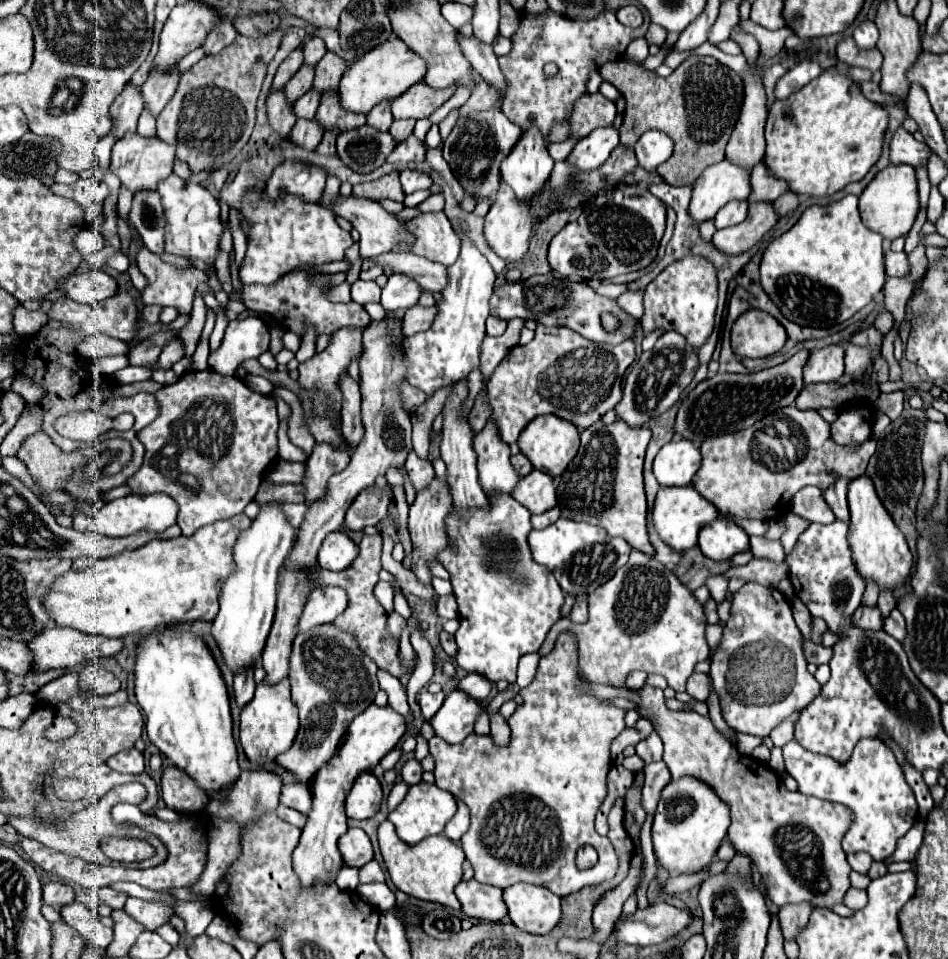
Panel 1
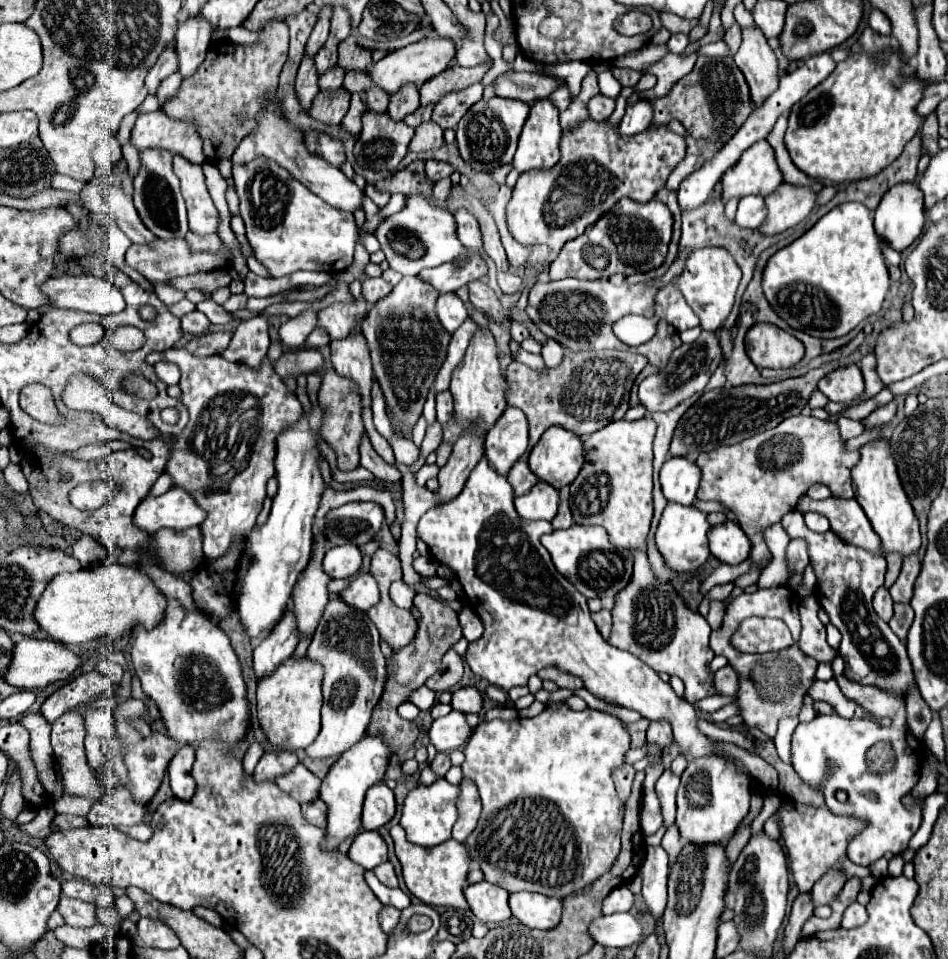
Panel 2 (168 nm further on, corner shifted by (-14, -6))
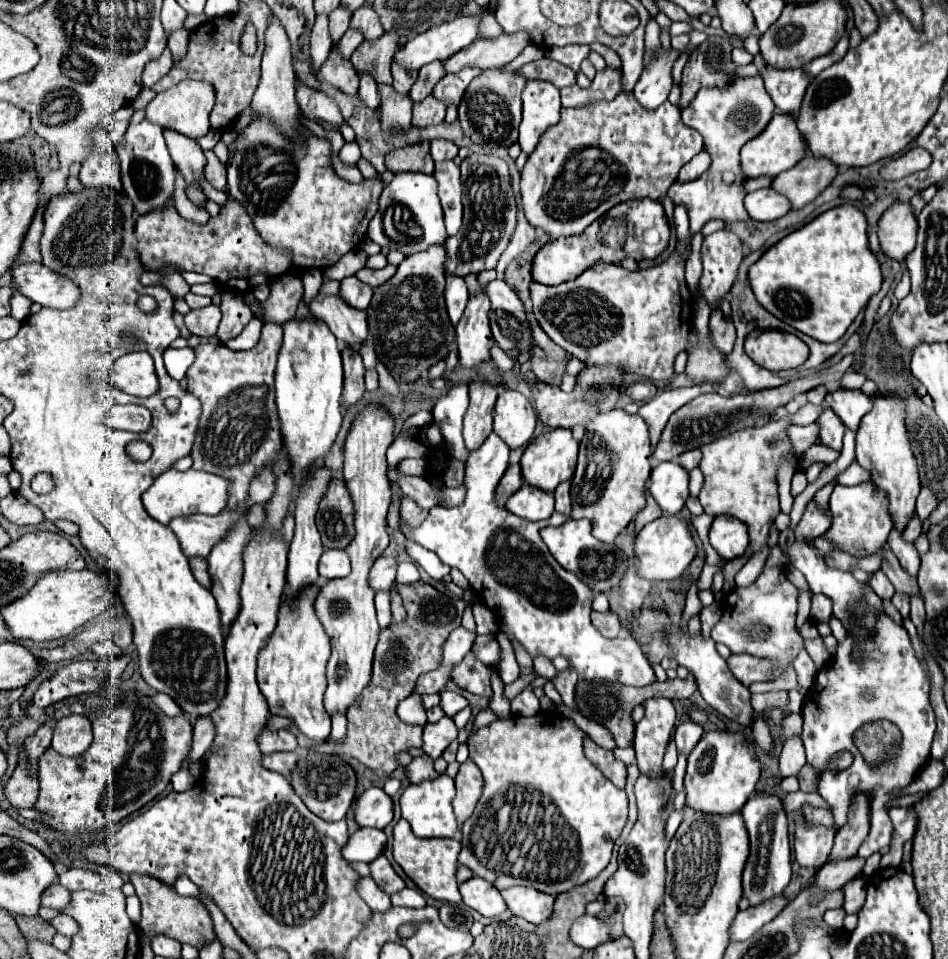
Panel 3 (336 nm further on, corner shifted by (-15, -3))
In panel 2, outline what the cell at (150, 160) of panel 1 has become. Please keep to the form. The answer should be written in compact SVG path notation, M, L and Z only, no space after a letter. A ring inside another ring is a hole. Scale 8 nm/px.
M162 111L138 115L130 143L138 153L146 149L160 149L168 151L172 157L184 157L190 163L206 161L202 155L202 141L198 141L194 127L170 121Z

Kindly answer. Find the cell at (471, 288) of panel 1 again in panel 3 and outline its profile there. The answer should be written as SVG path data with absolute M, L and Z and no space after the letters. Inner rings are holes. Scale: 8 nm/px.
M453 160L435 162L433 176L439 186L439 200L441 200L443 214L445 214L445 228L447 228L447 234L453 236L455 232L459 232L461 216L463 216L459 166Z

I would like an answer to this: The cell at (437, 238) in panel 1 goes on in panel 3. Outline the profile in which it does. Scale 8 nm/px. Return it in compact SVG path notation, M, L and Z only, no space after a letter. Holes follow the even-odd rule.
M423 172L393 174L389 184L381 192L379 208L369 224L367 236L379 246L387 246L389 250L401 250L405 256L447 240L435 178Z

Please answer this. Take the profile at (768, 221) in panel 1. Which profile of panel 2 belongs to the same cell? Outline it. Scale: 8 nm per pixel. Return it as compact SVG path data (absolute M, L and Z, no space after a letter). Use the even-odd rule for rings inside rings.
M780 185L770 197L766 197L768 215L756 231L770 237L796 227L812 211L814 199L816 193L810 193L810 189Z

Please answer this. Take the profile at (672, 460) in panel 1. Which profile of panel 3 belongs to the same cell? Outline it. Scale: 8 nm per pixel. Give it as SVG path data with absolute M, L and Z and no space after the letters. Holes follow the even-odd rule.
M675 460L657 464L651 470L647 490L661 506L663 514L677 514L689 498L689 472Z

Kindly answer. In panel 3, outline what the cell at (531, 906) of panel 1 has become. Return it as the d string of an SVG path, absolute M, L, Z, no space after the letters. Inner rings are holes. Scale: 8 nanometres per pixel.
M513 886L507 890L501 890L501 896L505 898L507 908L519 916L525 918L531 924L539 924L547 920L553 912L553 902L555 898L535 890L535 888L525 888L525 886Z

